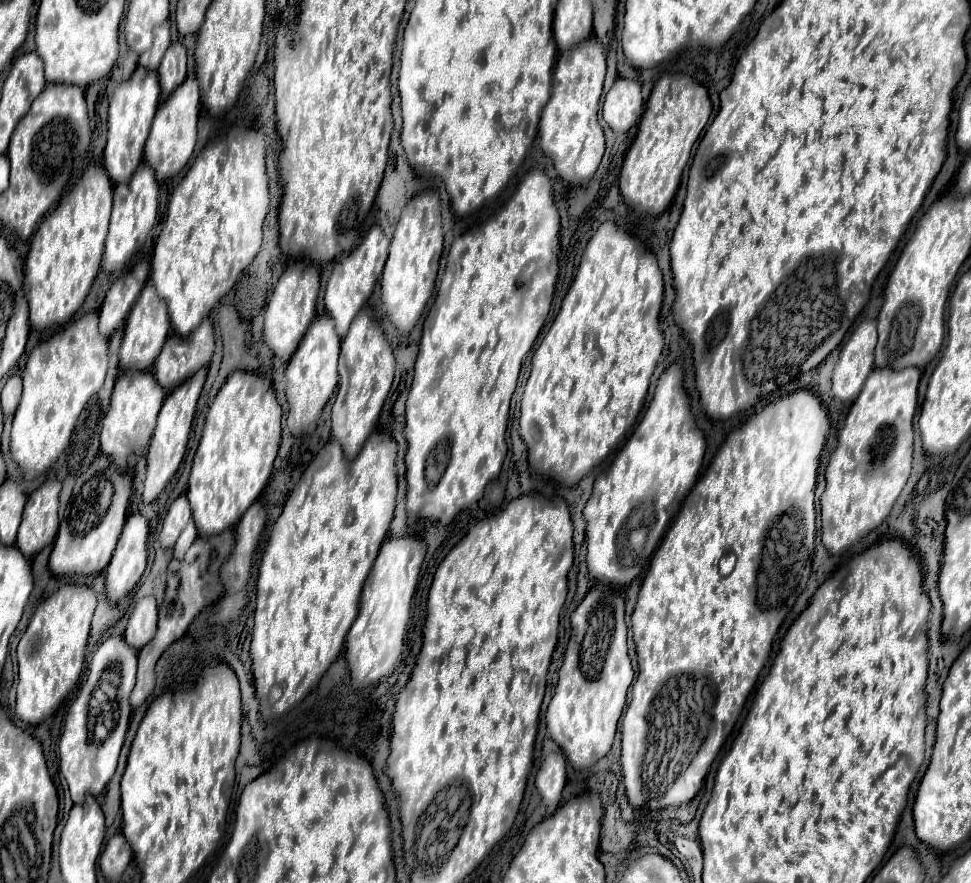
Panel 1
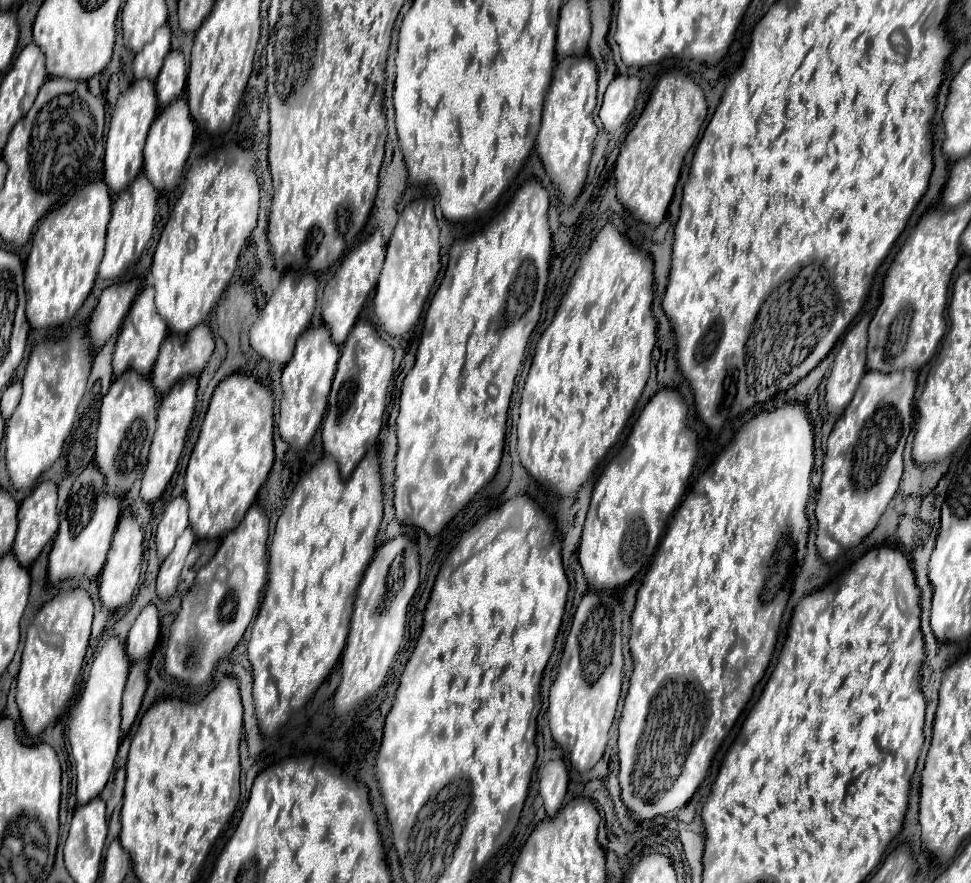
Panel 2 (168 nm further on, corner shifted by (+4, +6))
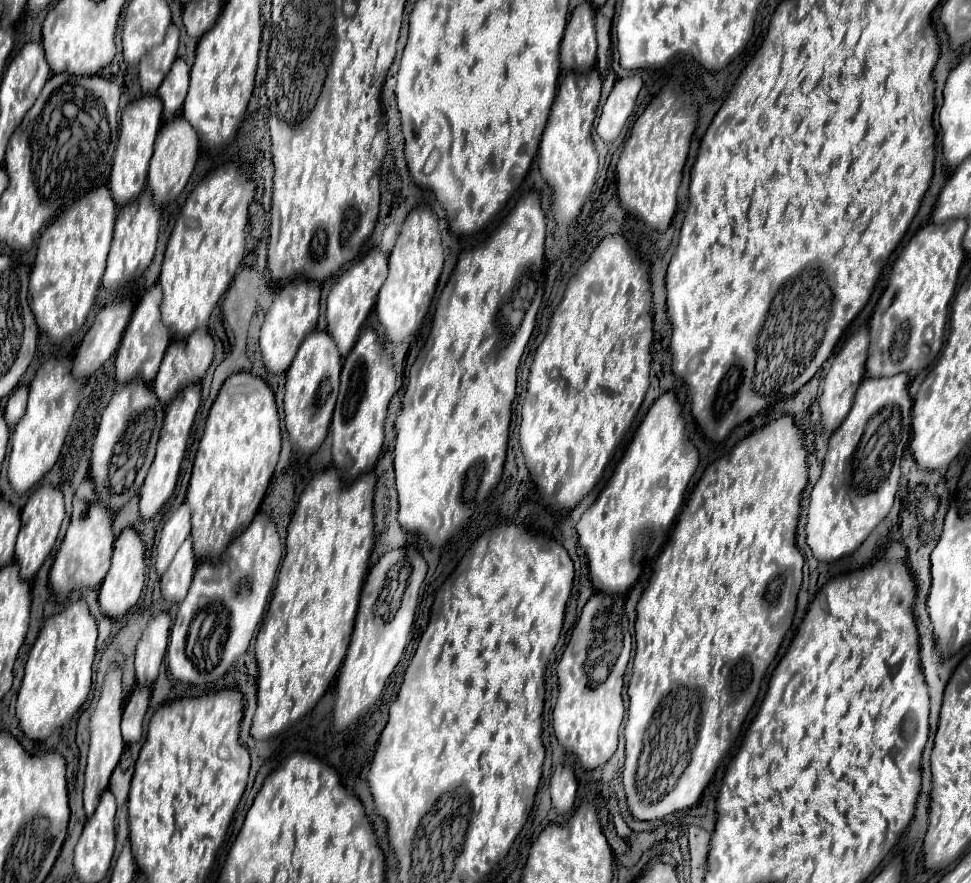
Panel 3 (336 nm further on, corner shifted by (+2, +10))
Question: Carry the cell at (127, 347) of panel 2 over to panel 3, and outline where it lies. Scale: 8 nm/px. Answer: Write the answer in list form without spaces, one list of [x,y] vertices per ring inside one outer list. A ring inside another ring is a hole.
[[[158,285],[148,289],[144,297],[140,299],[138,307],[132,313],[132,319],[124,331],[124,337],[120,341],[120,347],[116,351],[116,381],[128,383],[134,377],[140,377],[142,381],[150,383],[156,377],[156,371],[160,367],[160,361],[164,357],[164,351],[170,343],[170,331],[164,327],[160,319],[160,303],[162,303],[162,291]]]

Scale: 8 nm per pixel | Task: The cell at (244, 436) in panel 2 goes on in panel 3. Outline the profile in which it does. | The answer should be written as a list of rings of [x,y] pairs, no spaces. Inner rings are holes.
[[[250,373],[230,375],[224,381],[208,413],[204,435],[200,439],[194,467],[192,467],[190,487],[186,493],[186,503],[192,509],[192,539],[194,539],[196,559],[218,559],[228,547],[228,543],[252,523],[258,511],[258,505],[270,485],[270,479],[278,461],[278,453],[280,453],[280,443],[282,443],[280,417],[278,417],[272,389],[260,377],[254,377]]]

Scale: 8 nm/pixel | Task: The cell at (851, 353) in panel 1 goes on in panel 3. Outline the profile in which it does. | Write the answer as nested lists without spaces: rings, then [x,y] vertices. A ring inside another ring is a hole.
[[[864,325],[844,341],[840,353],[834,357],[834,361],[824,377],[820,411],[822,411],[822,421],[824,421],[826,431],[836,431],[840,427],[840,423],[846,419],[846,415],[852,407],[852,401],[854,401],[854,393],[866,375],[866,365],[864,365],[866,357],[868,357],[868,327]]]

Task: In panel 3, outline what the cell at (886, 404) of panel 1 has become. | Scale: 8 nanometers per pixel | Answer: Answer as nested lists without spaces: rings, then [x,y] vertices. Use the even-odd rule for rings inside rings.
[[[898,373],[894,377],[880,377],[880,379],[866,377],[864,383],[860,383],[860,391],[856,391],[852,411],[830,437],[822,475],[810,493],[808,525],[806,525],[808,547],[812,549],[818,561],[830,563],[856,551],[872,533],[872,529],[892,509],[894,495],[898,491],[898,481],[900,481],[902,451],[910,439],[912,399],[908,395],[908,385],[910,385],[908,373]]]

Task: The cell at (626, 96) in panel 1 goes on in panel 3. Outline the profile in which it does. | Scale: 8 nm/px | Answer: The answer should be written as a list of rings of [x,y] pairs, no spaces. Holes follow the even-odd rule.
[[[640,75],[622,77],[614,83],[614,89],[606,99],[606,105],[602,109],[602,115],[600,115],[600,121],[596,127],[598,135],[606,143],[612,143],[620,135],[620,131],[624,129],[628,117],[634,111],[640,87],[642,87]]]

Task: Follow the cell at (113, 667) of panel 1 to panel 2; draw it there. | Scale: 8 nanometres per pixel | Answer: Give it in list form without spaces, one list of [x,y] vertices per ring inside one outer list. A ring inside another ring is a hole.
[[[116,637],[108,639],[92,663],[90,677],[86,681],[80,701],[70,711],[68,737],[70,737],[74,767],[78,775],[78,787],[76,787],[78,805],[84,805],[100,795],[114,767],[114,759],[120,745],[122,691],[126,685],[128,671],[130,671],[130,661],[126,659],[124,645]]]

